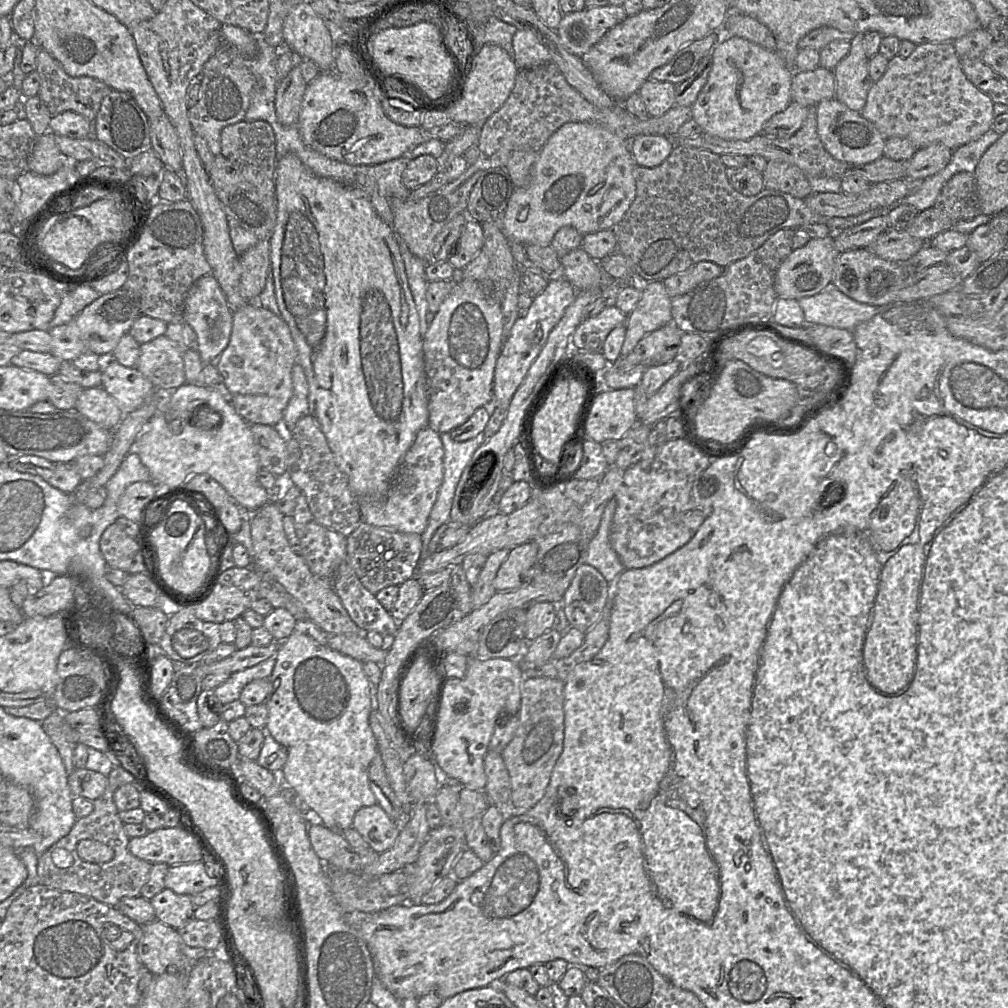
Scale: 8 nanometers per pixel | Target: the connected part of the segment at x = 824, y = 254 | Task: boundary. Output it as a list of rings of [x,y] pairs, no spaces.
[[[834,234],[811,238],[806,245],[793,250],[777,269],[774,288],[778,298],[799,300],[814,296],[832,283],[835,260],[841,252],[835,247]]]

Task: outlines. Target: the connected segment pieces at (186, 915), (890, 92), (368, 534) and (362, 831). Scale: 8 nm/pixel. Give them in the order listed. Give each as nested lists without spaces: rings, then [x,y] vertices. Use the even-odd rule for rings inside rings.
[[[164,888],[150,900],[156,919],[176,930],[181,929],[193,918],[195,906],[192,896],[177,894]]]
[[[952,42],[925,43],[916,45],[907,58],[896,55],[888,61],[884,75],[871,84],[866,104],[860,113],[873,123],[885,139],[903,137],[919,149],[941,143],[955,150],[992,127],[995,117],[993,105],[991,98],[974,86],[964,74]]]
[[[360,522],[347,537],[347,562],[362,585],[372,594],[388,586],[400,586],[415,576],[422,551],[421,535],[388,531]]]
[[[378,804],[360,808],[354,816],[352,827],[379,854],[393,846],[400,832],[400,825]]]

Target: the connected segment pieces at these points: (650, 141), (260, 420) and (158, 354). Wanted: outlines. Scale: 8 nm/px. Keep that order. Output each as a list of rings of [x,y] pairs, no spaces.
[[[638,135],[630,141],[630,152],[637,166],[654,168],[670,155],[675,142],[666,136]]]
[[[249,302],[245,306],[239,308],[237,311],[232,313],[232,329],[229,338],[228,345],[222,351],[222,353],[217,356],[212,362],[205,364],[214,364],[217,367],[219,374],[221,375],[223,382],[232,395],[231,404],[234,407],[238,415],[240,415],[249,424],[265,424],[270,426],[276,426],[281,424],[283,418],[283,412],[286,408],[293,392],[292,385],[292,368],[297,363],[297,350],[295,344],[292,340],[289,328],[286,322],[279,316],[272,313],[270,310],[262,307],[257,302]]]
[[[166,336],[140,344],[135,367],[153,384],[156,391],[171,392],[186,382],[183,368],[183,351]]]

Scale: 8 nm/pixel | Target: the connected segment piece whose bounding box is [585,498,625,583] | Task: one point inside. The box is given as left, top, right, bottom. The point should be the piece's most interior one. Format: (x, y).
(601, 555)

